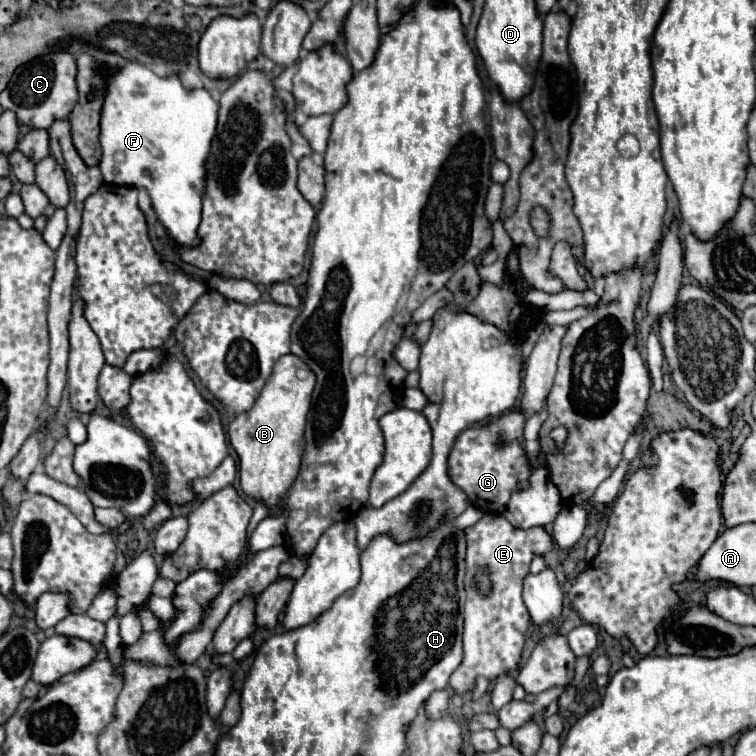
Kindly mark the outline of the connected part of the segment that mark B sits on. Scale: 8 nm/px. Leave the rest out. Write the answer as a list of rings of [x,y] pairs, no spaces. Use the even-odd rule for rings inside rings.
[[[292,353],[280,357],[274,365],[272,377],[270,381],[264,385],[260,397],[256,399],[254,407],[248,413],[238,415],[228,429],[228,437],[232,447],[238,453],[240,459],[240,485],[242,491],[248,497],[254,499],[262,499],[268,507],[270,513],[278,511],[278,503],[280,499],[286,495],[286,491],[290,489],[292,481],[296,479],[298,471],[300,471],[300,453],[304,453],[304,425],[310,413],[310,405],[312,405],[312,389],[316,387],[316,373],[312,373],[312,369],[308,369],[308,365],[304,365],[304,361],[300,357],[292,357]]]

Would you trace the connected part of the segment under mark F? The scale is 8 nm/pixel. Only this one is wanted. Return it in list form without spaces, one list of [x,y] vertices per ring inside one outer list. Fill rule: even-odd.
[[[128,63],[110,73],[108,85],[100,119],[104,151],[100,171],[106,183],[144,187],[172,243],[186,249],[198,247],[204,161],[216,135],[218,103],[204,87],[184,91],[178,75],[158,77],[140,63]]]

